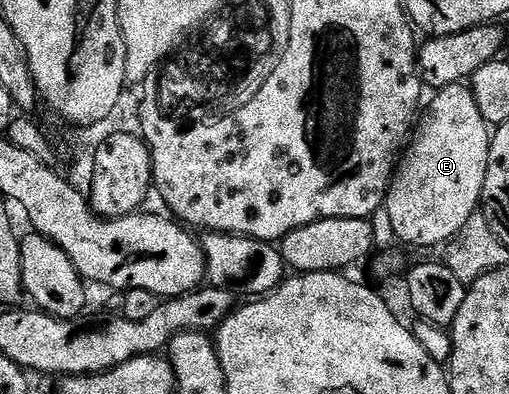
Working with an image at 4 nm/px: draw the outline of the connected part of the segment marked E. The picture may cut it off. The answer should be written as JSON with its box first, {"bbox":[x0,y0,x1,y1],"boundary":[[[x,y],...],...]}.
{"bbox":[386,83,492,247],"boundary":[[[455,83],[439,88],[433,95],[436,96],[429,103],[427,100],[410,136],[410,142],[396,164],[386,200],[396,239],[400,243],[409,243],[412,247],[436,247],[439,243],[440,247],[447,244],[456,238],[470,215],[478,210],[486,181],[488,150],[492,144],[490,125],[478,110],[478,101],[474,101],[471,86]]]}

